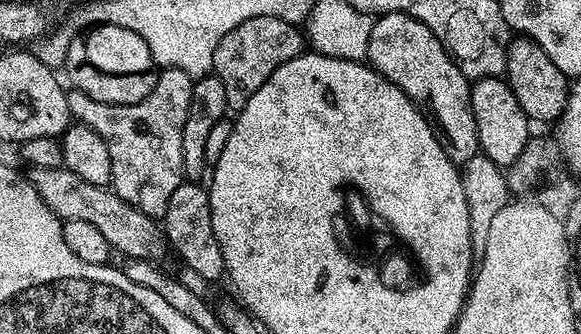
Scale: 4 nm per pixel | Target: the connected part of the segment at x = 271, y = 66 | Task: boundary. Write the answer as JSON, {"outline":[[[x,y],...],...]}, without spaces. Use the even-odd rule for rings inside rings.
{"outline":[[[252,17],[236,29],[232,29],[216,45],[213,74],[224,85],[224,101],[231,112],[244,109],[248,97],[260,89],[272,77],[272,73],[280,65],[292,61],[303,54],[304,35],[295,24],[284,21],[280,17]]]}

